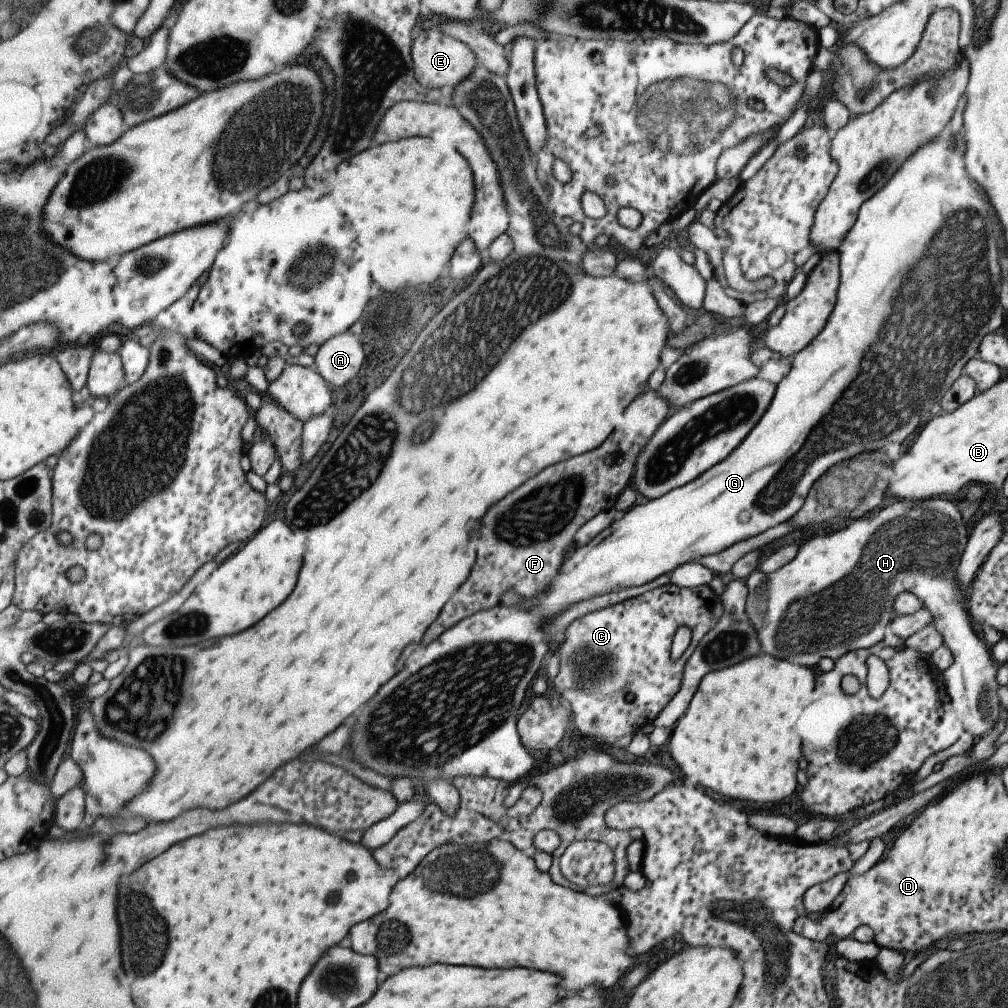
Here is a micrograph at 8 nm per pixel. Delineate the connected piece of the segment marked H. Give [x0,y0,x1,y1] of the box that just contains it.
[743,497,1001,736]

